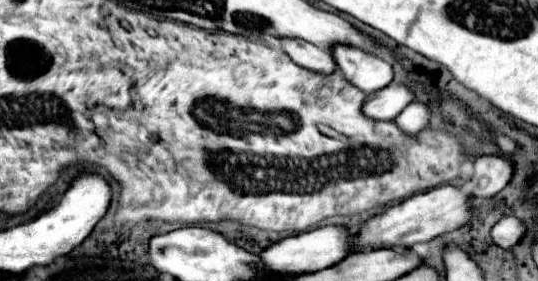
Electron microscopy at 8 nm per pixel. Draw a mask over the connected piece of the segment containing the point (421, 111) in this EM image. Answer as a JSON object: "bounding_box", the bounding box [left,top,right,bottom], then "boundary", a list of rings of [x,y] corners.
{"bounding_box":[393,103,429,137],"boundary":[[[409,103],[395,119],[393,123],[399,125],[401,131],[409,133],[411,137],[415,137],[417,133],[421,133],[421,129],[427,127],[429,123],[429,107],[423,103]]]}

